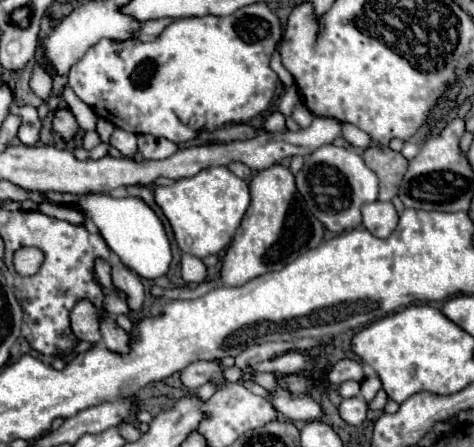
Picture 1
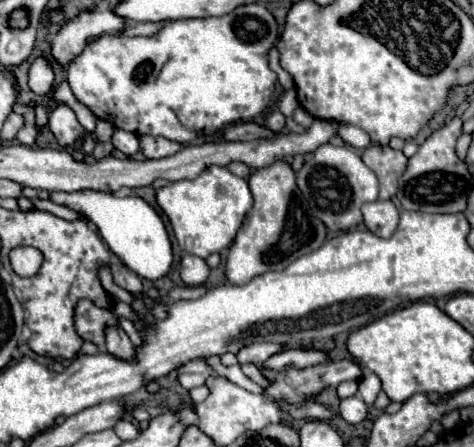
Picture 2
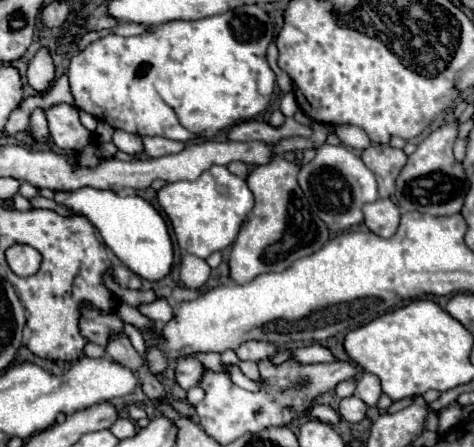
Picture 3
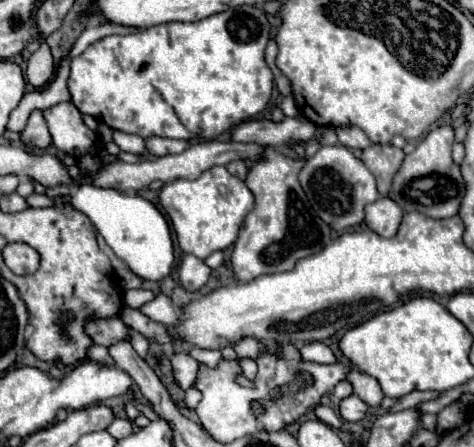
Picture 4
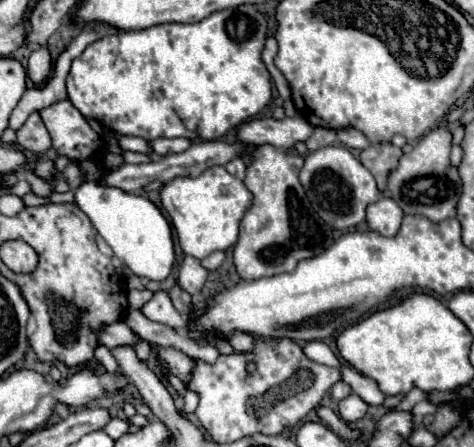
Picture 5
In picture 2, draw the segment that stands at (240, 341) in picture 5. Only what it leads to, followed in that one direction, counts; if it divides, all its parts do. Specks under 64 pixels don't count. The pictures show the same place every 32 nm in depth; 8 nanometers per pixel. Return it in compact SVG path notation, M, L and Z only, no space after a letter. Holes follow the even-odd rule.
M248 344L244 348L240 348L240 352L236 354L238 356L238 362L244 364L244 362L254 362L254 364L262 364L266 362L272 354L276 354L280 350L278 344Z

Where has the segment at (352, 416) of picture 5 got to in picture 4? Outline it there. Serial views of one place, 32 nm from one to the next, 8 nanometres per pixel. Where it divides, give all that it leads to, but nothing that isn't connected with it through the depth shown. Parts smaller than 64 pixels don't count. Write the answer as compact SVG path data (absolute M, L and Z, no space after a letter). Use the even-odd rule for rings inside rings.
M350 394L348 398L344 398L340 402L340 416L342 416L342 420L348 420L348 422L362 420L366 410L368 410L368 404L362 402L356 394Z

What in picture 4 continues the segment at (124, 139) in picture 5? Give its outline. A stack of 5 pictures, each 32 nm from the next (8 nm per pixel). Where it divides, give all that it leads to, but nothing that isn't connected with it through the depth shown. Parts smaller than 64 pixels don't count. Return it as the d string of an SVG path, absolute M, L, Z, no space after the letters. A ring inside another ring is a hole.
M114 132L114 142L118 144L120 150L124 152L134 152L134 154L146 154L146 142L140 136L124 134L124 132Z

